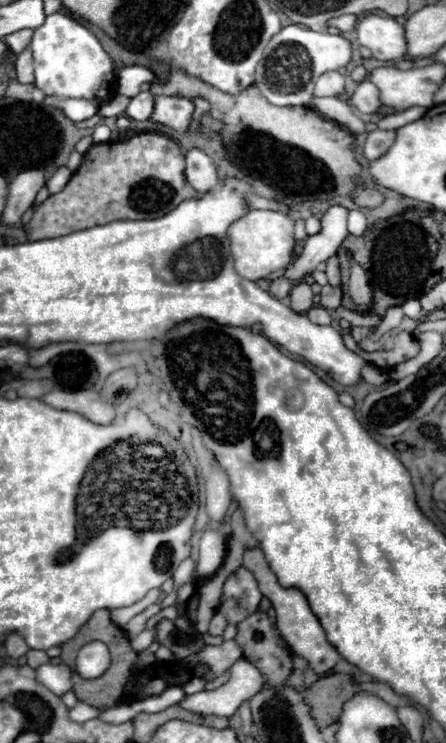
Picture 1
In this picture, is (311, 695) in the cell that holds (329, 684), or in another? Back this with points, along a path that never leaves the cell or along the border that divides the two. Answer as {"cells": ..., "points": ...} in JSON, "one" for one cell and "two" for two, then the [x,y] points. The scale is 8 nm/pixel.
{"cells":"one","points":[[320,692]]}

